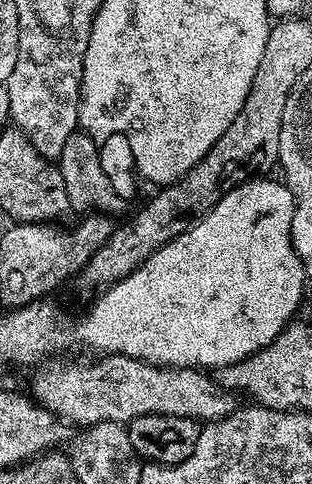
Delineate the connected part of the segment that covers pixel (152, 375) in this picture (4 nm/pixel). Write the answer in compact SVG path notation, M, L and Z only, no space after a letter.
M106 354L96 360L98 362L85 362L82 366L73 362L50 361L34 369L33 401L56 414L62 422L74 422L77 428L97 426L100 422L127 424L148 414L195 418L208 424L238 409L238 395L232 390L224 390L200 369L152 366L150 362L122 354Z

